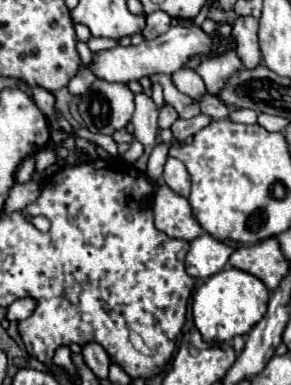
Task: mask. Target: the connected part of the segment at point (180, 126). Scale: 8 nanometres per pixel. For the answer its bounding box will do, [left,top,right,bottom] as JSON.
[171,113,211,143]

